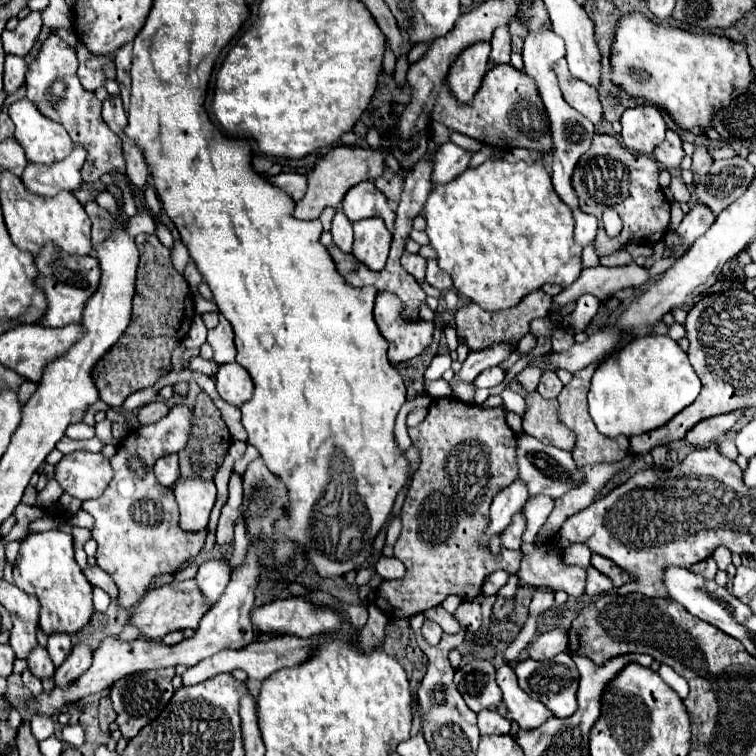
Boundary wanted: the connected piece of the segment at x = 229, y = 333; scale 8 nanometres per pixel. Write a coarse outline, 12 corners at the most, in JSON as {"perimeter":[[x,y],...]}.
{"perimeter":[[219,314],[217,328],[209,330],[217,364],[235,360],[233,328]]}

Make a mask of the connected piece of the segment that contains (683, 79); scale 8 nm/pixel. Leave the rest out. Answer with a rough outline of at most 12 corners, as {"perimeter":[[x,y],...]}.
{"perimeter":[[617,24],[617,86],[689,132],[747,92],[743,44]]}

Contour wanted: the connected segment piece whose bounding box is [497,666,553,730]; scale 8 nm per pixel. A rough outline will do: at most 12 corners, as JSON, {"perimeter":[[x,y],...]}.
{"perimeter":[[511,666],[497,670],[511,720],[523,730],[553,716],[517,686]]}

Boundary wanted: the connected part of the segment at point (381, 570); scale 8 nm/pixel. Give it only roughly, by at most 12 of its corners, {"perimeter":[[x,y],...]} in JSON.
{"perimeter":[[379,556],[375,570],[385,580],[403,578],[405,566],[395,556]]}

